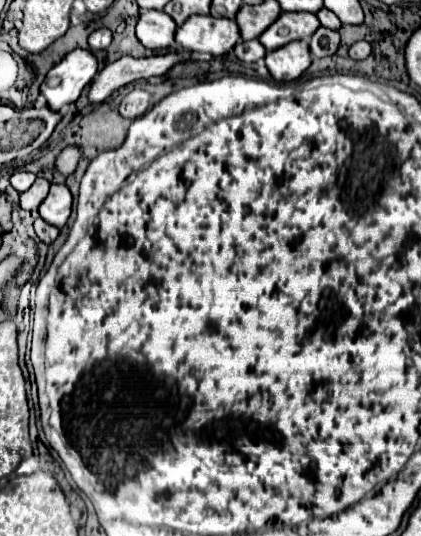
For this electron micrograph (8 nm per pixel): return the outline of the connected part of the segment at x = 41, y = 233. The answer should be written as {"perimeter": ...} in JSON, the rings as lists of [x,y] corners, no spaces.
{"perimeter":[[[36,218],[36,220],[34,220],[34,232],[36,232],[36,236],[38,236],[44,244],[52,244],[52,242],[58,238],[58,234],[60,234],[58,228],[46,224],[42,218]]]}

